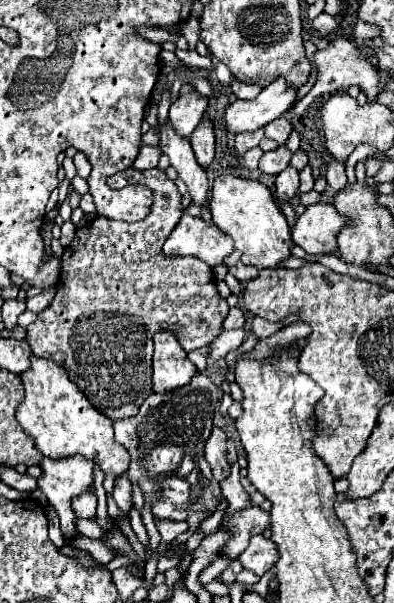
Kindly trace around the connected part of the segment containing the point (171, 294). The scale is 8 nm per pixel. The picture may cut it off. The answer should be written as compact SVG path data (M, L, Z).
M122 170L114 176L108 178L108 184L110 186L128 186L128 184L146 184L152 192L154 192L154 204L152 204L152 212L140 220L140 222L118 222L118 220L110 220L110 218L104 218L104 216L96 216L94 220L90 220L86 226L78 228L76 230L76 236L74 240L68 244L66 248L66 254L62 254L62 272L60 272L60 280L56 284L56 296L54 300L38 314L38 320L32 322L28 326L28 344L32 348L32 354L38 356L38 358L46 358L46 360L52 360L56 364L60 364L66 372L68 372L68 378L86 394L86 398L90 400L90 404L106 414L108 418L112 420L122 420L122 418L130 418L130 416L136 416L138 414L138 408L142 406L142 400L146 400L146 396L150 396L154 390L152 390L152 376L150 372L146 372L146 362L150 362L150 348L152 348L152 336L158 332L158 330L170 330L178 336L178 342L184 346L186 352L192 352L196 348L202 348L202 346L208 346L214 338L220 336L222 332L222 322L228 314L228 304L226 300L222 300L216 292L216 280L214 280L214 274L210 268L206 268L206 264L202 264L198 258L168 258L162 254L162 244L164 240L170 236L170 232L174 230L174 226L178 224L184 208L180 204L180 192L174 184L174 180L170 180L166 176L164 170Z

